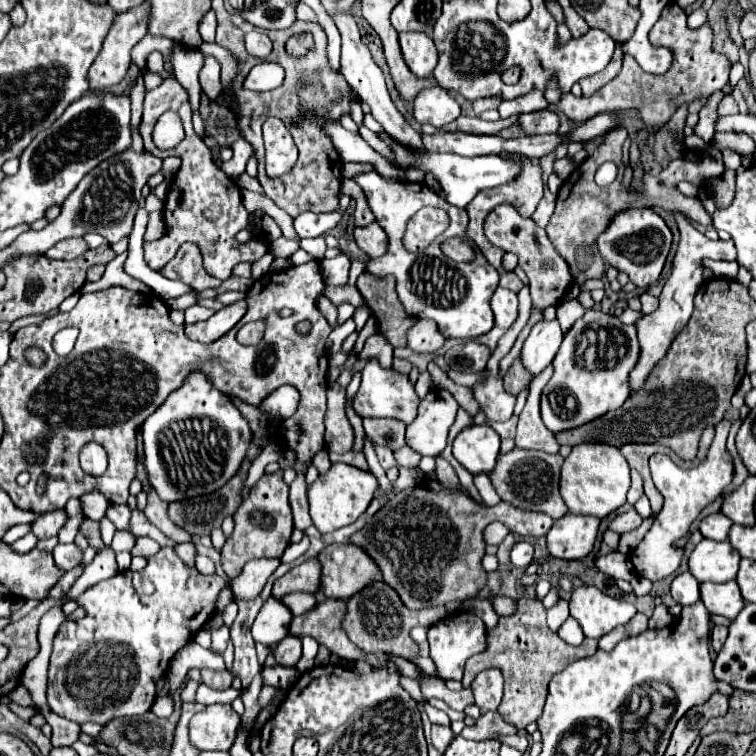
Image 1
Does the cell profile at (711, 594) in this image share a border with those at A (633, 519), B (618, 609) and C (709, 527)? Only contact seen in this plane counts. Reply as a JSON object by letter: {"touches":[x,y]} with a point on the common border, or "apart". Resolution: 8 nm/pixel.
{"A":"apart","B":"apart","C":"apart"}

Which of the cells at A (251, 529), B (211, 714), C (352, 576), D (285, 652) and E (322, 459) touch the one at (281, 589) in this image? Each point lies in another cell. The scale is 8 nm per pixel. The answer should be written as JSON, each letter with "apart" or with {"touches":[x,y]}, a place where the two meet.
{"A":"apart","B":"apart","C":{"touches":[319,575]},"D":"apart","E":"apart"}

